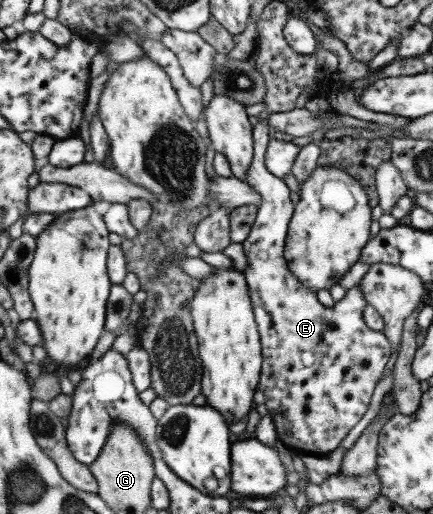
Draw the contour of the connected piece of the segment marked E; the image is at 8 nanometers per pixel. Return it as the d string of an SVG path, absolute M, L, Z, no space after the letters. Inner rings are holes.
M258 117L258 122L252 126L252 138L253 138L253 154L252 161L250 161L250 167L246 169L246 184L250 188L254 188L256 192L260 195L260 207L257 208L257 213L252 223L252 228L248 232L248 236L240 244L242 249L244 249L244 255L246 255L246 267L244 268L244 279L246 279L246 285L248 285L248 297L250 297L250 303L252 304L252 313L255 323L257 324L257 332L259 335L259 342L261 345L261 370L259 371L259 378L257 381L257 390L260 390L264 395L264 406L268 410L268 415L271 416L275 433L277 435L277 440L284 445L288 450L294 450L295 452L305 452L307 454L314 454L316 456L326 456L328 453L339 447L340 442L348 434L348 431L360 418L362 414L366 412L368 408L368 402L370 402L370 396L372 396L372 390L379 382L380 375L384 372L386 368L386 363L388 358L390 358L391 347L390 342L386 339L386 336L382 332L375 332L373 329L367 328L365 323L362 321L362 312L366 306L364 301L364 296L358 284L354 284L352 288L348 288L343 296L342 300L336 302L333 309L324 308L316 298L316 291L306 287L306 284L300 283L296 276L290 273L288 265L286 265L286 260L282 258L284 254L284 238L286 236L288 221L293 213L292 201L289 198L290 191L284 181L278 178L264 167L264 153L267 147L267 142L269 141L268 134L270 128L267 125L267 120L260 119Z

